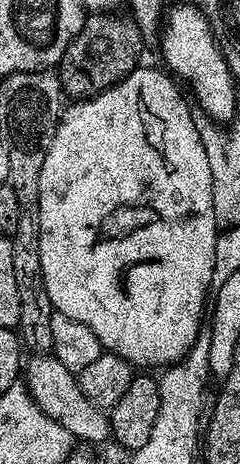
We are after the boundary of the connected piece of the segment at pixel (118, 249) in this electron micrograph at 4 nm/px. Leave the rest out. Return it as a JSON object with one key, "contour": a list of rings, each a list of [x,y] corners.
{"contour":[[[137,66],[113,88],[96,96],[77,99],[68,104],[69,108],[67,105],[63,109],[60,125],[56,127],[56,137],[54,142],[50,142],[50,150],[46,150],[46,162],[42,162],[42,178],[38,178],[40,253],[46,294],[55,311],[66,314],[66,318],[74,318],[74,322],[82,322],[82,326],[90,326],[90,330],[98,334],[98,342],[104,352],[112,352],[140,370],[160,370],[169,364],[177,364],[190,346],[194,346],[202,330],[200,319],[203,316],[205,319],[204,303],[207,305],[210,300],[218,225],[212,205],[210,163],[203,148],[198,120],[192,117],[184,101],[185,93],[181,85],[167,71],[144,67]]]}

